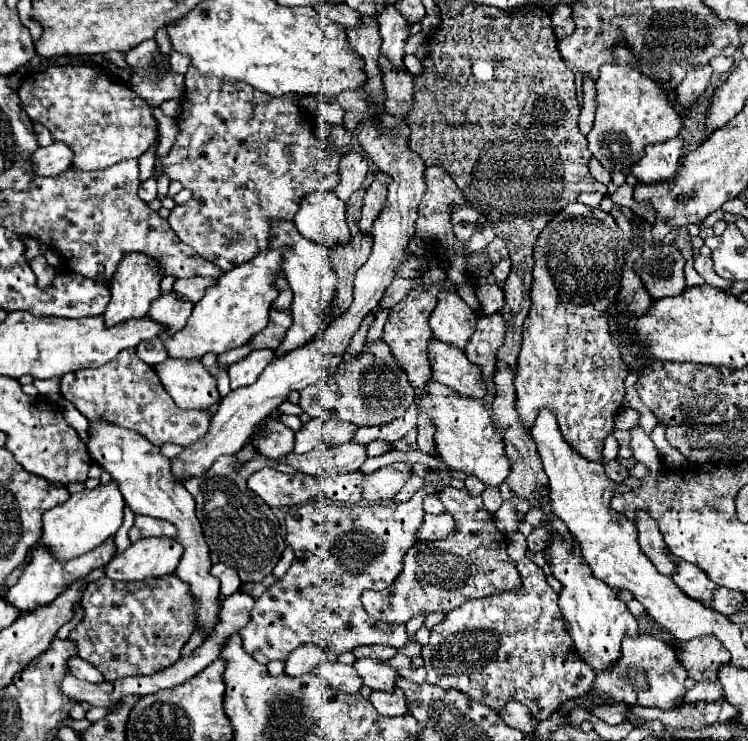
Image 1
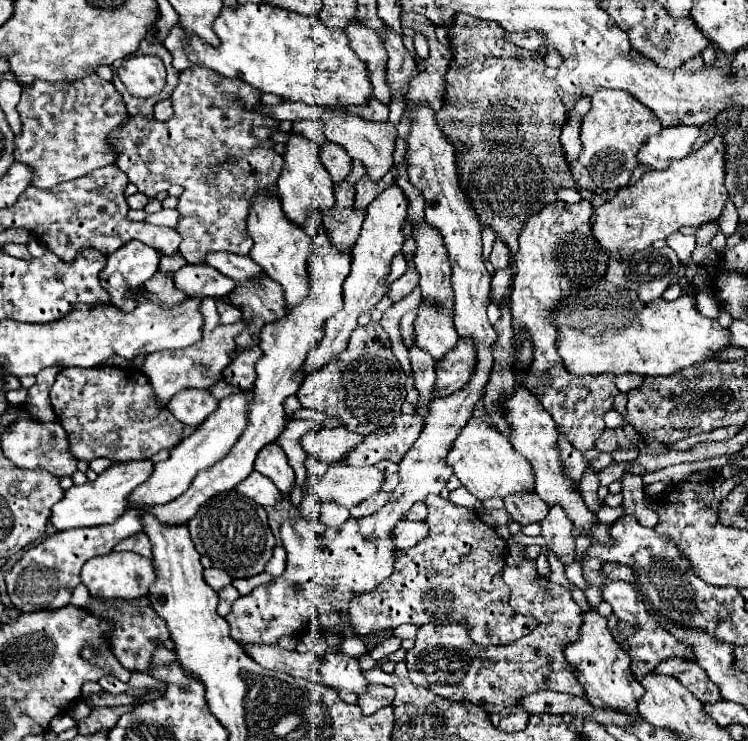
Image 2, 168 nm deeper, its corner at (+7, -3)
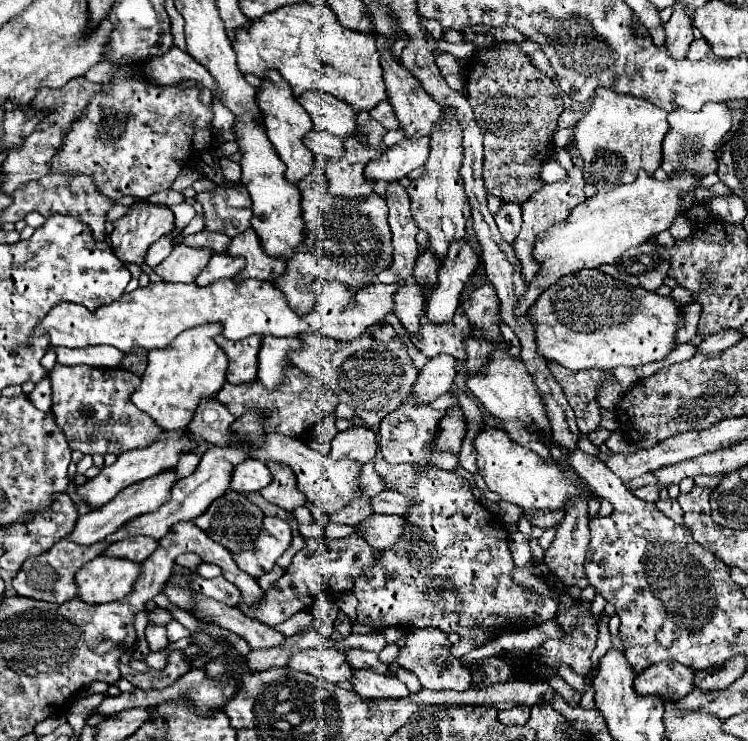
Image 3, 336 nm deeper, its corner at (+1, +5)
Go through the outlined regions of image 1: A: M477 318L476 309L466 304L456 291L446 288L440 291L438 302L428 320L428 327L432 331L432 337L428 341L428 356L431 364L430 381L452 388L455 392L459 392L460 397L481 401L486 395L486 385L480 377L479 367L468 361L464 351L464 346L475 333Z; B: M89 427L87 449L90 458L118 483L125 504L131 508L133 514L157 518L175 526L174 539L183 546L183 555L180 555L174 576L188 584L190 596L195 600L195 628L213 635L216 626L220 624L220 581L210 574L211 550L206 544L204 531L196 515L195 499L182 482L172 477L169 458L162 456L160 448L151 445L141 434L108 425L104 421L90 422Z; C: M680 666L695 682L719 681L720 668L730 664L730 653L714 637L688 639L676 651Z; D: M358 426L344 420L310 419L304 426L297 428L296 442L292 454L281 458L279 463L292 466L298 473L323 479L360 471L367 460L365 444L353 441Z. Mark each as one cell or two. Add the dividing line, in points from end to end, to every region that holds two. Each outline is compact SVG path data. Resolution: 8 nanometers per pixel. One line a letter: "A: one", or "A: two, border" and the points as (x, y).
A: two, border (432, 337), (434, 336), (463, 349)
B: one
C: one
D: two, border (352, 441), (346, 441), (339, 445), (318, 447), (304, 453), (293, 451)

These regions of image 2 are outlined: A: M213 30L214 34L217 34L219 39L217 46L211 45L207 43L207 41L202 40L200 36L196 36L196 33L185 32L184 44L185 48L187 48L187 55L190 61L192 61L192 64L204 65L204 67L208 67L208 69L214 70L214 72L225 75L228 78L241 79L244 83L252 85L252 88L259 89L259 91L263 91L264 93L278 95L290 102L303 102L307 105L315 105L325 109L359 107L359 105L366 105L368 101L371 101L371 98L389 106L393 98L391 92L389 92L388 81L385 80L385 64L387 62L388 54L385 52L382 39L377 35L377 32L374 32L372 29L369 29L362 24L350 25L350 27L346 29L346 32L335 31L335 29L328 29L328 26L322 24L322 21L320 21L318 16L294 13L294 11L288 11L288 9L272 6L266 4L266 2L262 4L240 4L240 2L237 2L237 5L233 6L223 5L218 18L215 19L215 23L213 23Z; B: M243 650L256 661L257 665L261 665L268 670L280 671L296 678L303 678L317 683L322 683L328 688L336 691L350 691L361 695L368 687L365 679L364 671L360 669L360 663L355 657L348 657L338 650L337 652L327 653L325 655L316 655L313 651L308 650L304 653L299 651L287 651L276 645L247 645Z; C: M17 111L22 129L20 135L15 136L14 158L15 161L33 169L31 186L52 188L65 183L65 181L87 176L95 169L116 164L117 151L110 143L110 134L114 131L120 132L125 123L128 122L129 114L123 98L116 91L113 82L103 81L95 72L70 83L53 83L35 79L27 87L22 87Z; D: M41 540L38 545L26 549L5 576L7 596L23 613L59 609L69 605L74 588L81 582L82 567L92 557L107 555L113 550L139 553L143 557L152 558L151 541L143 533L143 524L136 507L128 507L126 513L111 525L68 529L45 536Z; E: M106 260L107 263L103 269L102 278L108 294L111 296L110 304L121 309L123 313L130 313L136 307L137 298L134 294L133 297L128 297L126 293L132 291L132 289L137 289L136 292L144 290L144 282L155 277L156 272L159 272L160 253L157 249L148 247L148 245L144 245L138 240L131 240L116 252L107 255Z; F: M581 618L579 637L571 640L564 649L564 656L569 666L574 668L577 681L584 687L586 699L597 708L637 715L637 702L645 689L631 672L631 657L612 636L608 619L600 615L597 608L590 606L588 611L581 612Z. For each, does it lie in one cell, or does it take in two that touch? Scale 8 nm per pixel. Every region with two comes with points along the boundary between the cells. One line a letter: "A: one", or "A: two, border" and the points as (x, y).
A: two, border (345, 32), (349, 46), (365, 64), (373, 97)
B: two, border (323, 655), (323, 660), (316, 667), (316, 672), (320, 676), (321, 681)
C: one
D: two, border (142, 532), (139, 531), (135, 535), (123, 538), (113, 547), (113, 550)
E: one
F: one

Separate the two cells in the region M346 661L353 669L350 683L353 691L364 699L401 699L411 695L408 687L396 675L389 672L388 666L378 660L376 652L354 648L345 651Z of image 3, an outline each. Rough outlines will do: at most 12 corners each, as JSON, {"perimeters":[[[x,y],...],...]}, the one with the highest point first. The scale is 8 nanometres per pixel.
{"perimeters":[[[354,648],[345,651],[350,668],[389,673],[376,652]],[[353,670],[349,682],[364,699],[401,699],[408,687],[390,672]]]}

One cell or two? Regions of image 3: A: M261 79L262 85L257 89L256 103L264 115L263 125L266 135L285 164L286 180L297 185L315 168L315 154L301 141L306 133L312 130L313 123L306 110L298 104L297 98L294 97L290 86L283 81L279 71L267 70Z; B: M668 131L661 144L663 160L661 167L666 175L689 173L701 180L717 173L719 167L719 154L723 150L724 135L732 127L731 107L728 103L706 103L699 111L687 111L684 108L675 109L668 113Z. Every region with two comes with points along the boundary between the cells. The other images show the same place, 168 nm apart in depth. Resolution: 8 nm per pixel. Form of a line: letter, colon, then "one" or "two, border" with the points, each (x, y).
A: one
B: one

